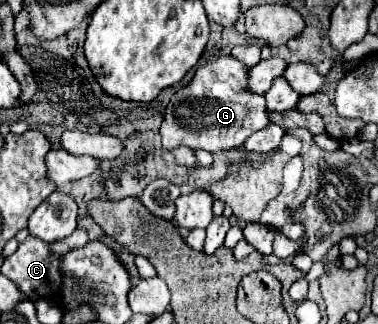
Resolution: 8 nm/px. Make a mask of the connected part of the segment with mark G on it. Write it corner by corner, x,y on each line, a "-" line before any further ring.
219,56
211,62
207,62
205,66
197,68
193,80
181,88
171,102
167,104
167,112
165,112
165,120
161,124
161,144
167,150
179,148
179,146
187,146
191,150
207,150
207,152
221,152
221,150
233,150
233,148
241,148
245,138
251,136
253,132
265,128
271,124
269,118
269,110
267,110
267,102
263,94
253,94
249,92
249,66
237,62
233,56

